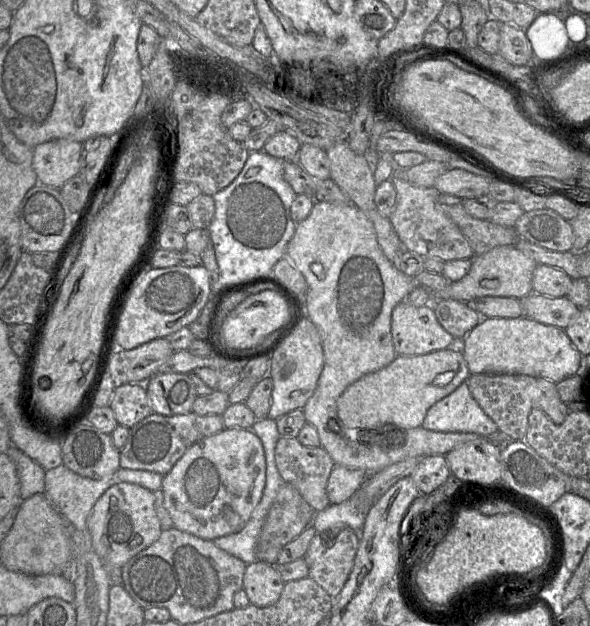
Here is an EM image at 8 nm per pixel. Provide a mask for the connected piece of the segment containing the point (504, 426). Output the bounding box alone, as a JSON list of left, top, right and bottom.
[467,374,569,440]

